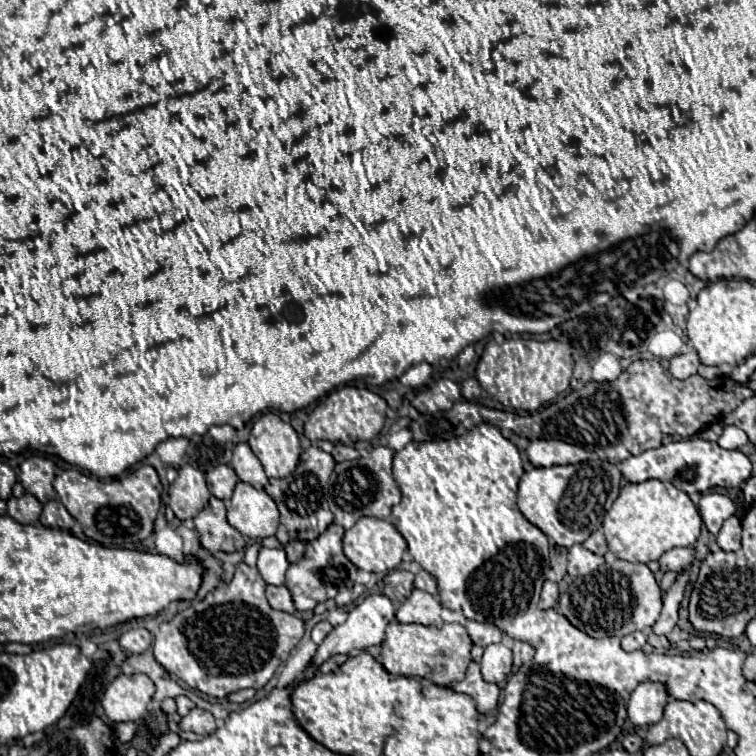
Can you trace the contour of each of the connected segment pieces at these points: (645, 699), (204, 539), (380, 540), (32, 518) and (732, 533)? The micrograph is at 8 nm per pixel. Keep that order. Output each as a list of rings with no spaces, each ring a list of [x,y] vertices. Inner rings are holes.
[[[644,681],[640,683],[628,701],[628,717],[634,725],[652,725],[662,719],[668,701],[668,691],[664,683]]]
[[[210,497],[206,509],[194,517],[200,545],[210,553],[234,553],[246,549],[246,539],[226,521],[226,507],[218,497]]]
[[[360,517],[352,529],[344,533],[344,555],[364,571],[372,573],[388,573],[396,569],[402,561],[402,553],[406,551],[406,541],[398,533],[398,529],[384,519],[376,517]]]
[[[29,493],[20,498],[10,497],[8,499],[8,515],[18,523],[36,523],[42,507],[42,504]]]
[[[730,517],[724,521],[720,533],[716,535],[716,541],[720,545],[720,549],[724,551],[732,551],[732,549],[740,549],[740,533],[742,533],[742,527],[740,527],[740,519],[738,517]]]

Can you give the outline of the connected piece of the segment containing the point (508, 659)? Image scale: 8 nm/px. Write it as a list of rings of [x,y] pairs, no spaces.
[[[494,643],[484,649],[482,677],[492,683],[504,683],[512,671],[512,649],[506,643]]]

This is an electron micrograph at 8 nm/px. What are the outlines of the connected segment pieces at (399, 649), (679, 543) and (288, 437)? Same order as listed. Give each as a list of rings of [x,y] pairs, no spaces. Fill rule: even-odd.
[[[392,621],[386,627],[386,639],[382,643],[382,665],[392,675],[404,675],[404,677],[424,677],[430,679],[436,685],[450,687],[452,683],[458,683],[464,679],[470,657],[472,639],[468,637],[464,625],[460,623],[444,623],[440,629],[432,625],[402,625],[398,621]]]
[[[658,479],[628,483],[622,487],[618,499],[602,521],[602,533],[608,541],[608,549],[618,559],[632,563],[658,561],[660,555],[672,547],[694,547],[700,537],[700,529],[702,517],[690,497],[672,485],[668,489],[666,483]]]
[[[273,412],[264,413],[254,421],[248,445],[268,477],[286,477],[300,461],[298,433]]]

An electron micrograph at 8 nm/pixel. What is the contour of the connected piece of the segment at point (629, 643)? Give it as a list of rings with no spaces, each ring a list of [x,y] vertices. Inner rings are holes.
[[[634,631],[622,639],[622,649],[624,651],[636,651],[636,649],[642,649],[644,643],[646,643],[646,633]]]

